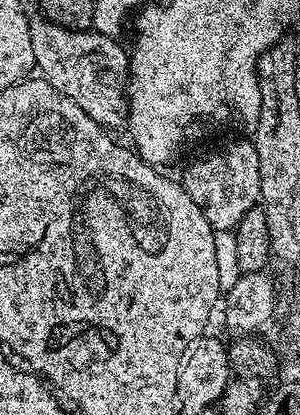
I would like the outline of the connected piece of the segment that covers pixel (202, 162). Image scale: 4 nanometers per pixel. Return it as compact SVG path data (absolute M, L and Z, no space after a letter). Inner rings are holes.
M234 138L231 144L194 160L180 176L180 183L186 192L200 206L204 218L216 230L234 230L241 219L259 203L260 158L256 158L256 146L253 139Z

